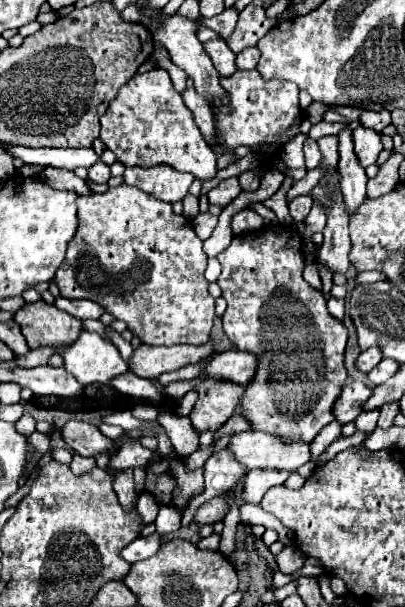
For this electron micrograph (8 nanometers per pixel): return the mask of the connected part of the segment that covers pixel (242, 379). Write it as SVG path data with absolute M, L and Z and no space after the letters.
M226 350L216 352L202 368L200 376L216 376L216 380L232 380L240 386L248 384L256 372L256 358L248 352Z

